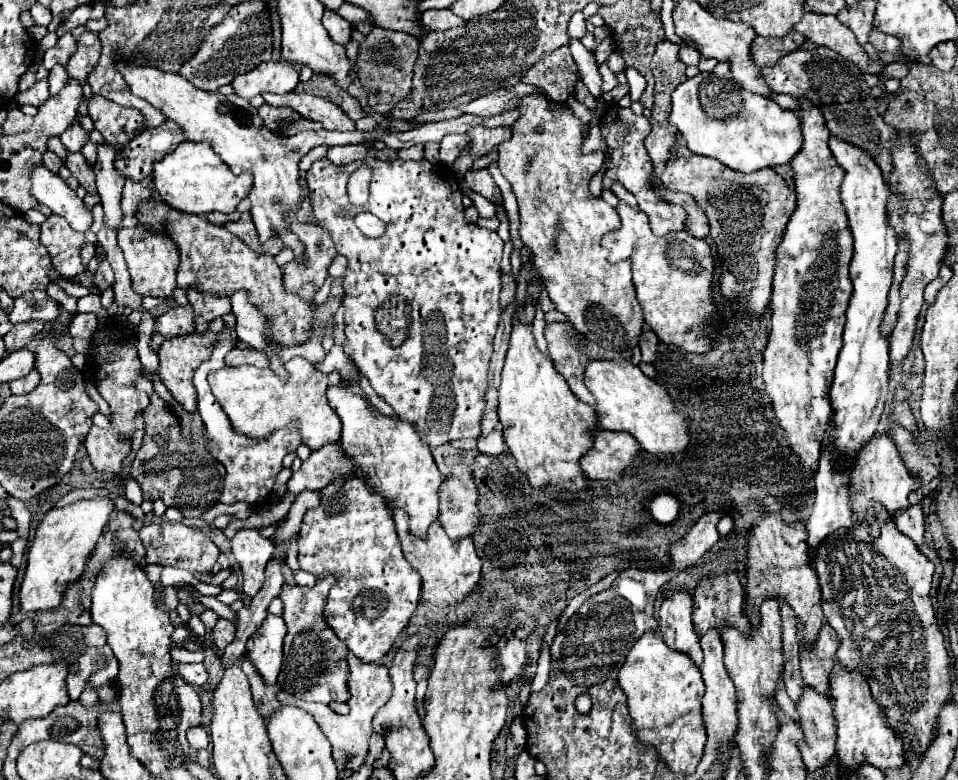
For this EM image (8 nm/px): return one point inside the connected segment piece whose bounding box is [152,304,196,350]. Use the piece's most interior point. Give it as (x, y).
(180, 320)

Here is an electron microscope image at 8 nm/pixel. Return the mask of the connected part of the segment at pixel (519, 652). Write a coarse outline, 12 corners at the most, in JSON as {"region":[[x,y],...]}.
{"region":[[506,638],[498,652],[500,680],[510,684],[526,662],[526,640]]}

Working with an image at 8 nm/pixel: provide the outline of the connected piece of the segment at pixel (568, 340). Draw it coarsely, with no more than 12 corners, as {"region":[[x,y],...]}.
{"region":[[570,322],[546,326],[548,352],[578,400],[594,406],[584,386],[588,358],[614,358],[596,342],[570,334]]}

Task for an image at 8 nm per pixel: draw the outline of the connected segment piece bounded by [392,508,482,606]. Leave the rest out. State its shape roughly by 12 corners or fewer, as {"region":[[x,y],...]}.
{"region":[[392,508],[406,560],[422,576],[422,598],[448,606],[480,578],[472,538],[452,542],[438,522],[426,538]]}

